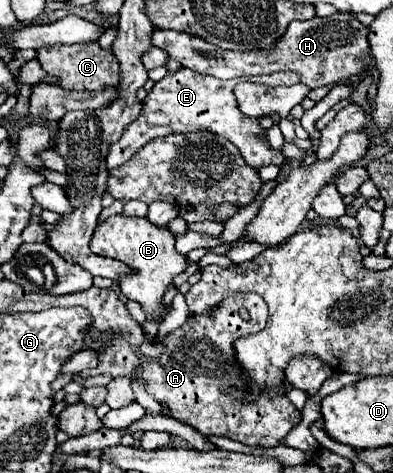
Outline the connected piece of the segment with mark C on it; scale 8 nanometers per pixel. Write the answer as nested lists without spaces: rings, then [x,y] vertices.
[[[97,41],[87,43],[73,43],[73,45],[51,45],[45,49],[37,49],[37,61],[41,67],[53,75],[59,77],[59,87],[65,91],[97,91],[103,89],[103,85],[117,85],[119,75],[119,61],[113,53],[113,49],[103,49]]]

